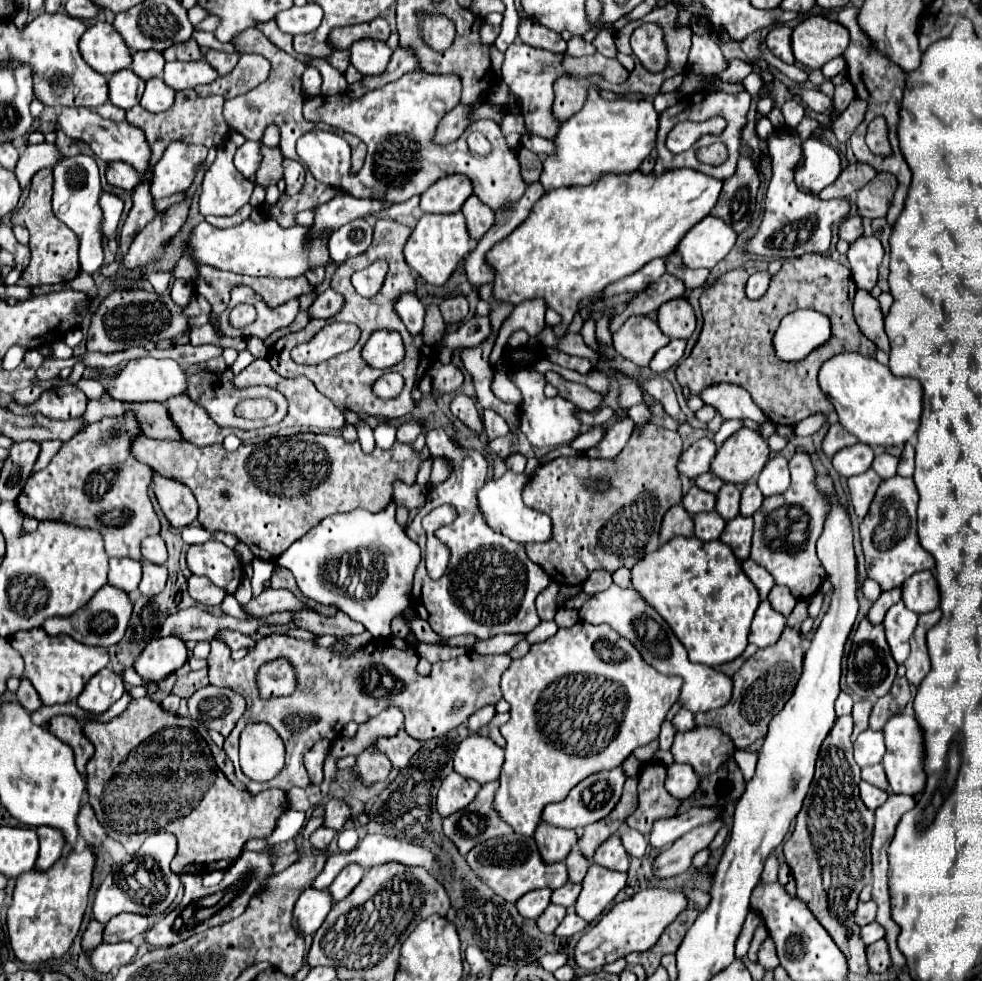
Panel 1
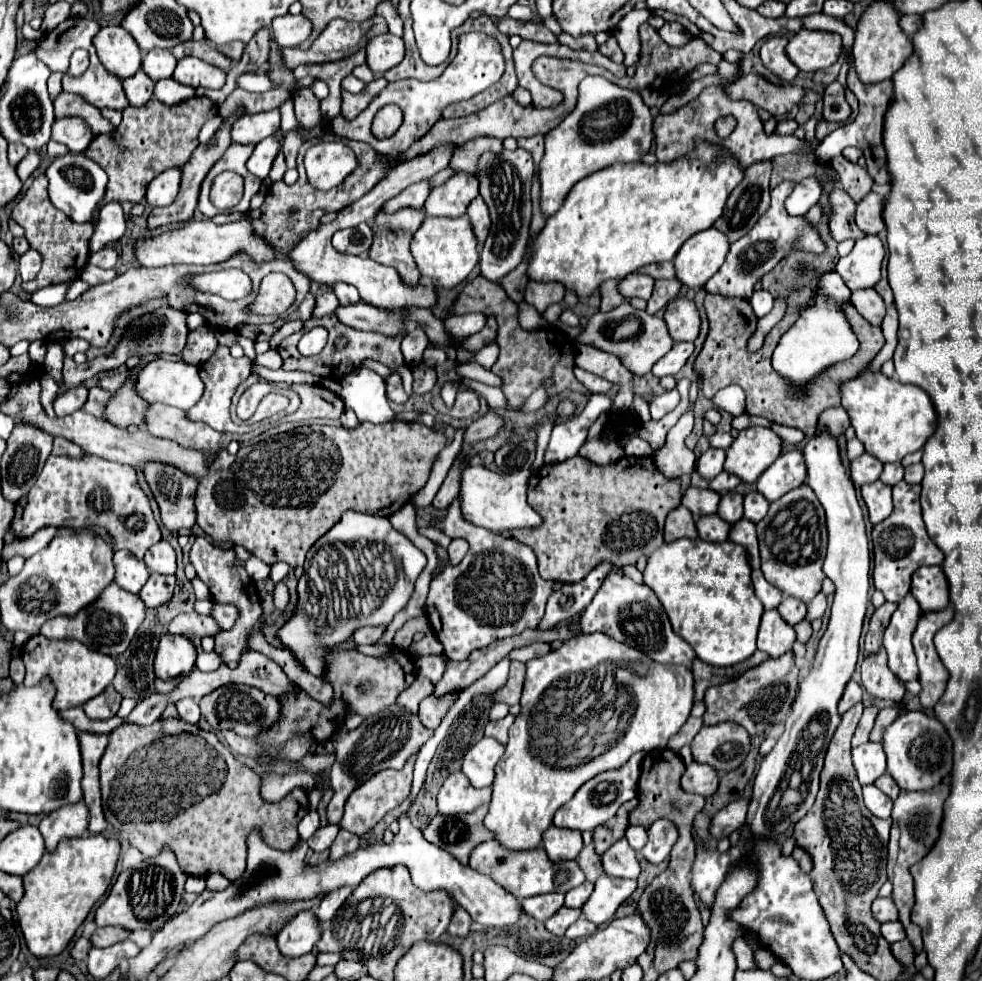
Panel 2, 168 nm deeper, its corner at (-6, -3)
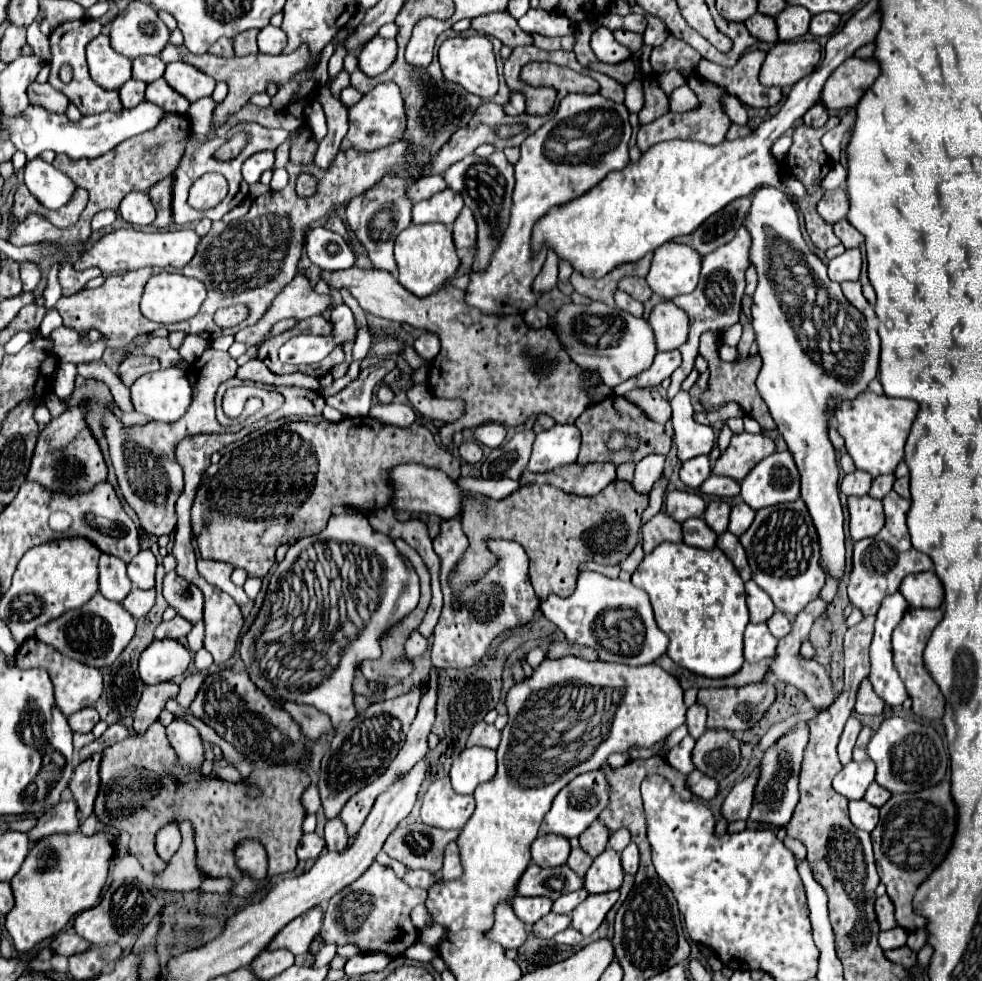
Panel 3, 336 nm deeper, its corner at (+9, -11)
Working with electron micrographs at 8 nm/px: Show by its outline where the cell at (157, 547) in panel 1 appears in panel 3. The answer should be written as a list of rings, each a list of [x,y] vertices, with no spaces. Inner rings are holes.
[[[140,551],[128,563],[128,577],[132,585],[138,589],[154,587],[154,571],[156,571],[156,557],[152,555],[152,551]]]

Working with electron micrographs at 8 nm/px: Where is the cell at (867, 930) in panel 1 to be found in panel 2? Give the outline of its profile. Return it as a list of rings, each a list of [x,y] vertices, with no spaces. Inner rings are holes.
[[[893,921],[893,923],[885,923],[881,925],[881,935],[887,943],[895,943],[895,941],[901,941],[905,939],[905,933],[903,933],[903,925],[899,925],[899,921]]]

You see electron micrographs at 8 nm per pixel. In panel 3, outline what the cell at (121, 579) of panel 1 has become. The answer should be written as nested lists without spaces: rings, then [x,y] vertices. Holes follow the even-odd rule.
[[[102,555],[100,557],[100,593],[110,599],[110,601],[122,601],[132,585],[128,581],[128,575],[126,575],[126,563],[114,555]]]

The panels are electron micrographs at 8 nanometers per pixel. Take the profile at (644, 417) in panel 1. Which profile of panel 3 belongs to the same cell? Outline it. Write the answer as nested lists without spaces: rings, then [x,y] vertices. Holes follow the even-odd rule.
[[[740,227],[732,241],[728,241],[726,245],[720,245],[716,251],[708,253],[702,259],[702,271],[700,271],[700,281],[698,281],[696,289],[688,295],[680,295],[680,297],[672,299],[676,305],[680,305],[688,313],[688,317],[690,317],[690,335],[688,335],[688,341],[678,347],[678,351],[682,353],[682,365],[672,373],[672,383],[668,387],[668,399],[672,399],[680,391],[682,381],[686,379],[690,369],[694,367],[694,359],[698,355],[700,335],[704,331],[722,333],[728,327],[732,327],[734,323],[738,323],[742,293],[744,293],[744,287],[746,287],[744,273],[748,269],[748,245],[750,245],[748,231],[744,227]]]

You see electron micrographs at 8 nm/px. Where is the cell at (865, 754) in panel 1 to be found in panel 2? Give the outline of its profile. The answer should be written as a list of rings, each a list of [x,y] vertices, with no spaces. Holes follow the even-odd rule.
[[[867,741],[853,749],[853,765],[861,785],[873,783],[877,777],[885,773],[885,751],[883,743]]]

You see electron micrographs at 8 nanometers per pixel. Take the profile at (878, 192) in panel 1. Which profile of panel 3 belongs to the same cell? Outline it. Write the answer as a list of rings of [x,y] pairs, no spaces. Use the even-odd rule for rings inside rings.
[[[846,219],[838,221],[832,229],[834,229],[836,237],[842,241],[842,245],[844,245],[846,249],[860,247],[860,243],[864,243],[864,235],[862,235],[860,231],[856,231],[852,225],[848,225],[848,223],[846,223]]]

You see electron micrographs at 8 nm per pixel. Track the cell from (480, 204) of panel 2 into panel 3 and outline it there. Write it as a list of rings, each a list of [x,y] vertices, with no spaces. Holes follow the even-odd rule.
[[[464,207],[460,211],[460,217],[452,225],[452,233],[454,233],[454,245],[458,249],[466,249],[466,247],[476,245],[476,221],[474,221],[474,215],[468,207]]]

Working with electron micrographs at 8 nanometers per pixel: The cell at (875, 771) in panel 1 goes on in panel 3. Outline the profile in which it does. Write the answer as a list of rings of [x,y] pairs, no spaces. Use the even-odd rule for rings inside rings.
[[[872,783],[872,785],[868,787],[864,799],[866,799],[870,805],[874,805],[874,807],[882,807],[882,805],[890,799],[890,795],[892,795],[892,793],[888,793],[888,789],[882,789],[880,785]]]

